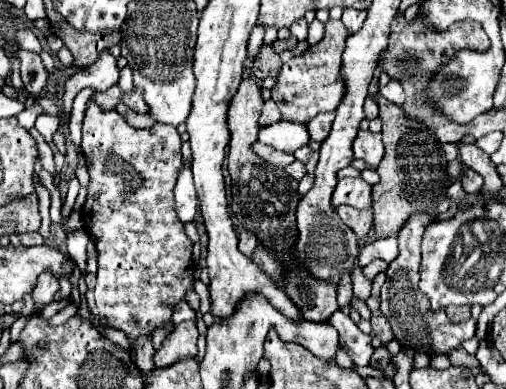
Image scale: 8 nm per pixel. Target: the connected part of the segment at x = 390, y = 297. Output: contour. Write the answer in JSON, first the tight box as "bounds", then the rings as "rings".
{"bounds":[381,215,475,355],"rings":[[[411,215],[407,223],[403,225],[399,233],[399,255],[389,263],[387,279],[381,287],[381,313],[391,323],[393,337],[405,345],[413,347],[415,351],[427,353],[427,355],[443,355],[449,353],[465,339],[471,339],[475,335],[475,319],[469,319],[465,323],[451,323],[445,315],[445,311],[431,311],[427,297],[419,291],[419,263],[421,263],[421,251],[419,243],[425,231],[425,225],[429,225],[435,219],[435,215]]]}

